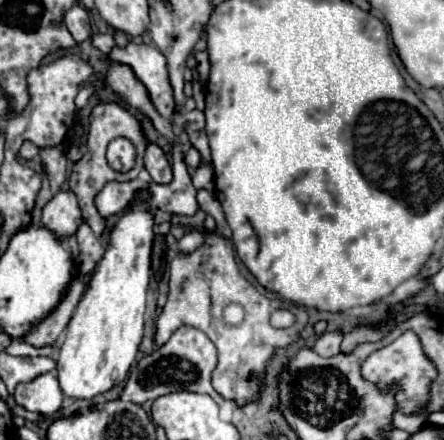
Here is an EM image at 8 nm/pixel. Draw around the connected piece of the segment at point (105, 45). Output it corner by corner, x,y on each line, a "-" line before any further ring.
110,32
108,34
94,34
92,36
92,46
98,48
100,52
110,52
112,46
114,46
114,38
112,38

